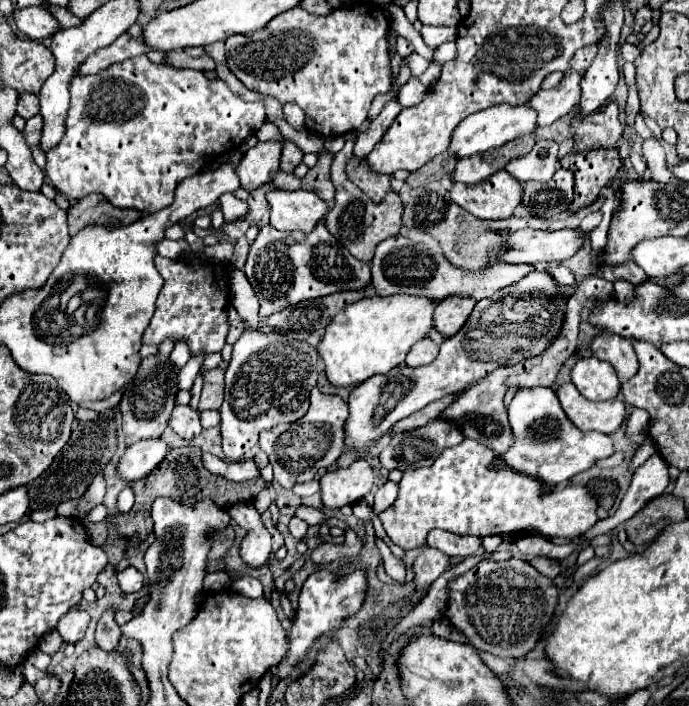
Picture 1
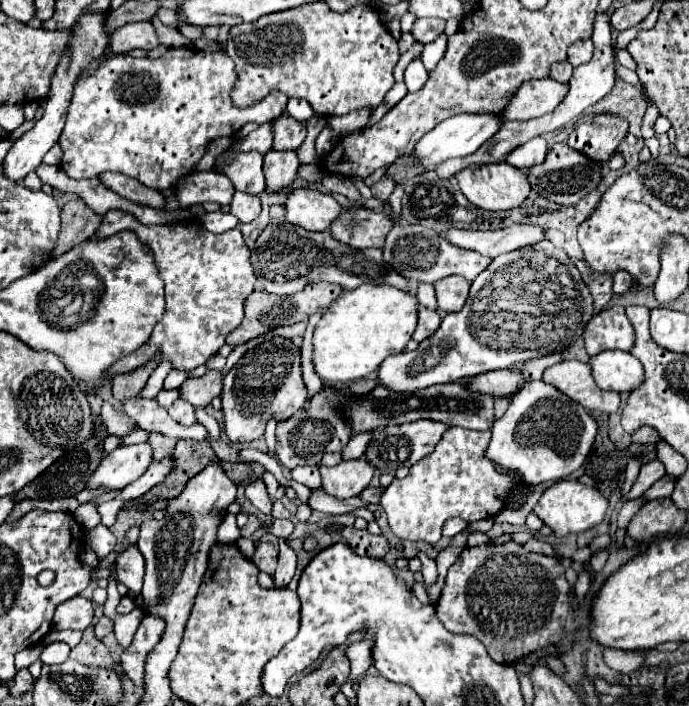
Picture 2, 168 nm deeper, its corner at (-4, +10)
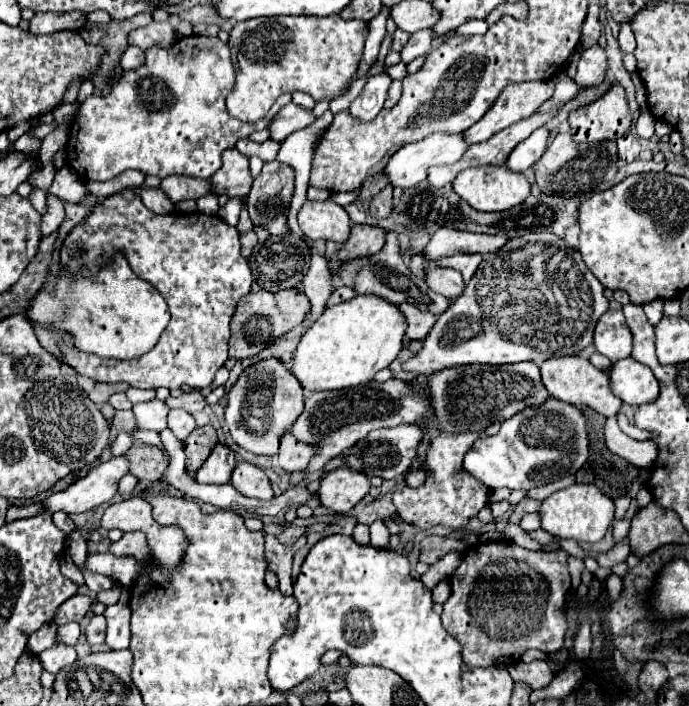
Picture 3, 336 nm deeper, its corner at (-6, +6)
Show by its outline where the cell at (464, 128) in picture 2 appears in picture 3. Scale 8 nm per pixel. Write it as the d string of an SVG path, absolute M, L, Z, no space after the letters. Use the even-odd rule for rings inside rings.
M431 134L431 136L423 138L423 142L407 144L399 152L395 152L391 156L391 160L387 162L383 174L389 178L391 186L399 186L405 190L405 188L411 188L411 186L423 182L427 178L427 168L457 162L465 150L467 150L467 144L465 144L463 134Z

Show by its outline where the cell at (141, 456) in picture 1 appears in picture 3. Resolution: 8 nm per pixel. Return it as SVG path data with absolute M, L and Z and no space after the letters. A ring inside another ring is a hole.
M117 456L95 466L85 478L75 480L67 490L55 492L43 500L43 512L81 514L109 502L117 494L119 480L127 474L127 458Z

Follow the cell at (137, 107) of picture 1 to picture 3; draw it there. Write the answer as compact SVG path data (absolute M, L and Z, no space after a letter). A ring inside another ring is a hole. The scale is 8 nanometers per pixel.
M189 36L173 42L167 48L153 46L145 52L145 64L137 70L123 72L115 82L113 90L105 96L89 96L71 124L71 140L67 144L67 164L83 180L111 180L117 174L137 168L143 174L153 174L167 178L173 174L185 174L195 178L211 178L221 166L221 154L227 148L235 148L239 138L247 138L257 130L263 130L271 124L275 114L291 102L291 94L281 94L271 106L269 114L255 122L239 122L229 116L225 108L225 98L233 90L235 68L231 62L229 46L217 36Z

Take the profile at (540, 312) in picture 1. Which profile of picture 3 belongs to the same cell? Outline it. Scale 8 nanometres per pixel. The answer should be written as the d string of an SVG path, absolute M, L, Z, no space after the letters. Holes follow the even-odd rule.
M551 232L511 238L503 250L483 256L479 270L467 282L463 294L437 318L421 352L405 362L405 370L427 376L457 364L513 364L525 360L541 364L551 356L579 354L593 342L593 328L609 310L603 290L603 284L585 266L581 254L563 238Z

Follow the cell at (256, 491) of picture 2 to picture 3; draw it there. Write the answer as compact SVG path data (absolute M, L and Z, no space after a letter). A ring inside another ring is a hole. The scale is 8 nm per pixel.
M237 464L231 476L231 484L247 498L261 498L271 500L274 492L265 472L253 464Z

